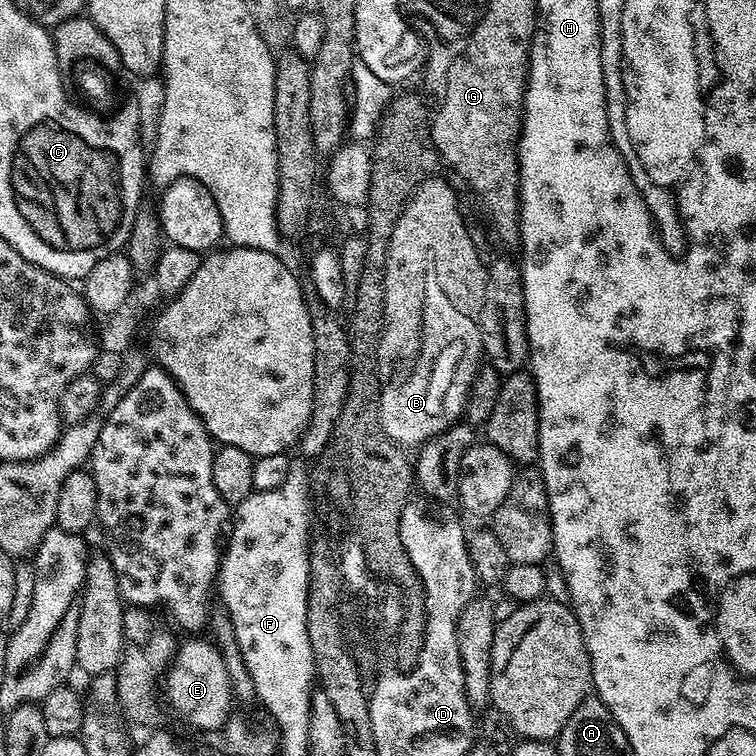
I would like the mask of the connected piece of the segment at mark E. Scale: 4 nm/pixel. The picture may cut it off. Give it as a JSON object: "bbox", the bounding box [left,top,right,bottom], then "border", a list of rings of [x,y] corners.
{"bbox":[162,636,234,731],"border":[[[192,636],[177,647],[162,681],[162,692],[167,705],[169,702],[171,708],[186,723],[198,730],[219,731],[231,715],[234,697],[220,649],[213,641],[206,641],[204,638]]]}

